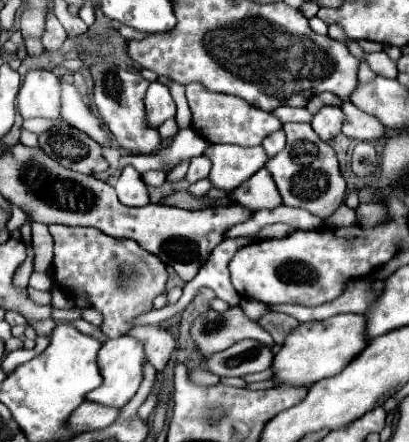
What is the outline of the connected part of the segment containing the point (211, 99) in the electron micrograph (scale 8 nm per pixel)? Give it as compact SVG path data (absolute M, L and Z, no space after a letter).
M189 83L185 89L187 89L189 107L193 113L191 129L197 131L201 137L205 137L205 141L235 141L233 145L255 147L255 145L261 145L261 141L267 135L281 129L281 121L273 113L257 109L241 97L213 93L213 91L205 89L201 83Z

